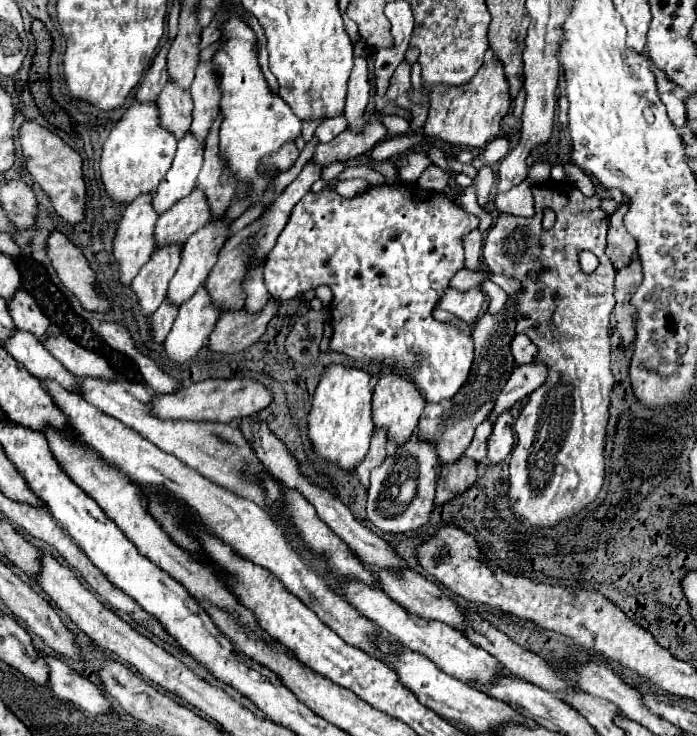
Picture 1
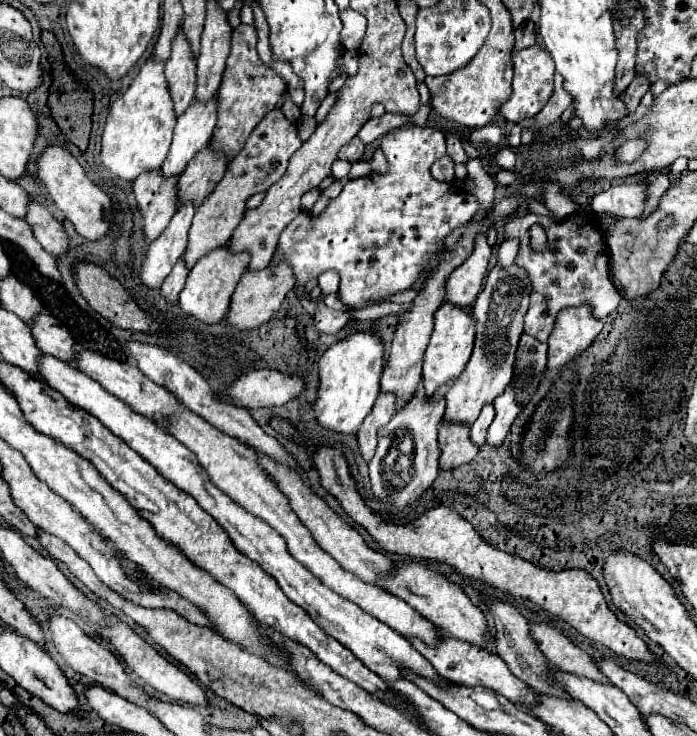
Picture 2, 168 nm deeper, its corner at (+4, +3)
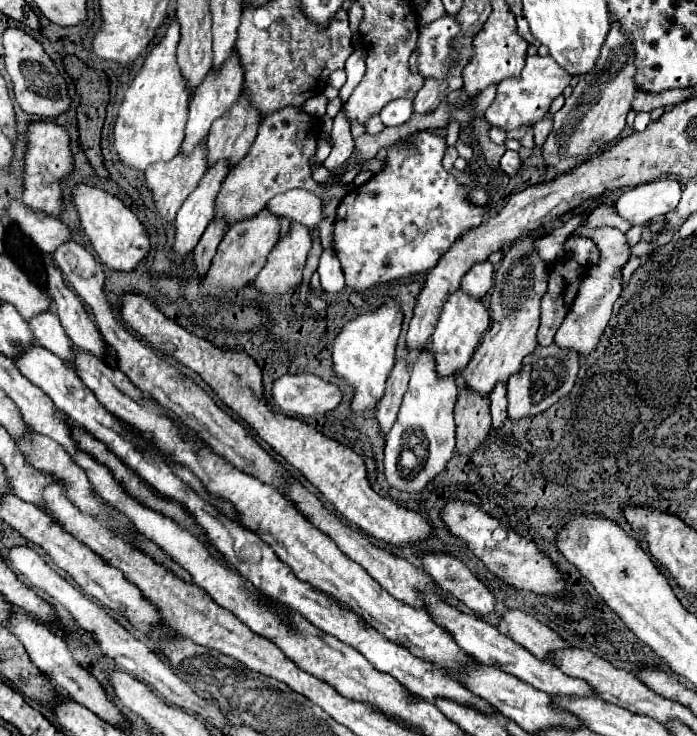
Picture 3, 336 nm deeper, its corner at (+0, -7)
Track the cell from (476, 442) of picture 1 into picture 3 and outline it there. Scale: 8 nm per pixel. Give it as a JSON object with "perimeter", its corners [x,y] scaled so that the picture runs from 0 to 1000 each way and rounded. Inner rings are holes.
{"perimeter":[[[726,519],[712,522],[703,541],[706,541],[703,560],[706,560],[706,576],[709,576],[706,582],[714,582],[729,568],[729,563],[726,563],[726,552],[729,552],[729,546],[726,546]]]}

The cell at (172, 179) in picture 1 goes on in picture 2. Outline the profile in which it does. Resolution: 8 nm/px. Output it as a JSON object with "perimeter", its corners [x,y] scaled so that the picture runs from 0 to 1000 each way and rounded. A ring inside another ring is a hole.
{"perimeter":[[[310,133],[301,139],[278,136],[275,144],[255,160],[244,207],[232,223],[232,239],[258,239],[270,220],[298,196],[310,168]]]}

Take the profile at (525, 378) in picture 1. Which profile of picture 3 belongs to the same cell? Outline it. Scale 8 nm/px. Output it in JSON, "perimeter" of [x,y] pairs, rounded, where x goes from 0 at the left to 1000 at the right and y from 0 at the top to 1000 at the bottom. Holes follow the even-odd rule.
{"perimeter":[[[834,307],[824,314],[821,321],[849,323],[855,337],[861,340],[861,353],[858,353],[858,359],[844,364],[844,372],[832,386],[829,402],[826,402],[826,408],[821,413],[821,421],[812,427],[806,443],[801,446],[795,465],[801,467],[801,473],[821,473],[832,484],[844,484],[855,473],[867,446],[872,443],[878,416],[881,416],[884,405],[892,397],[890,367],[898,361],[898,356],[904,351],[904,334],[898,329],[898,321],[884,310],[844,310]]]}

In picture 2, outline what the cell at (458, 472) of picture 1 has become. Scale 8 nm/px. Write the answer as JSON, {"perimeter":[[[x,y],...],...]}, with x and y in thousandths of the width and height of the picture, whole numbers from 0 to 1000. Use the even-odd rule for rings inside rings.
{"perimeter":[[[634,576],[628,587],[628,603],[631,603],[631,641],[657,636],[663,630],[671,630],[683,617],[686,609],[671,595],[674,582],[660,582],[657,576]]]}

